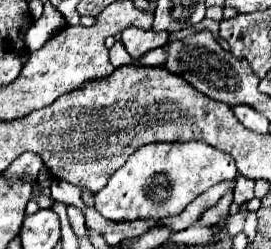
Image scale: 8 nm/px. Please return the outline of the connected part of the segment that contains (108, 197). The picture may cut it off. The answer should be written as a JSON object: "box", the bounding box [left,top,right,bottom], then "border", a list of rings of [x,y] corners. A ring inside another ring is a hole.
{"box":[95,142,237,220],"border":[[[161,142],[141,146],[135,154],[127,158],[127,162],[109,178],[107,186],[95,194],[95,210],[109,220],[135,220],[135,218],[165,218],[175,216],[185,210],[189,202],[193,202],[207,188],[231,180],[237,176],[237,168],[233,158],[227,152],[221,152],[203,142]]]}

